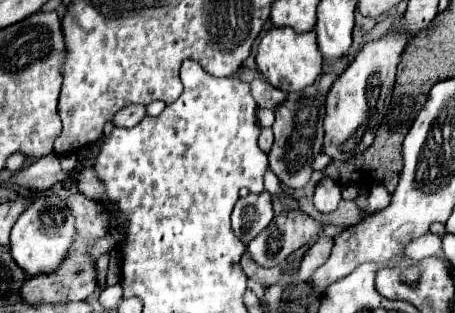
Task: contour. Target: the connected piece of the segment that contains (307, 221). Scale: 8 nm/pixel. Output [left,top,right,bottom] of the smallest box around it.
[248,210,320,268]

